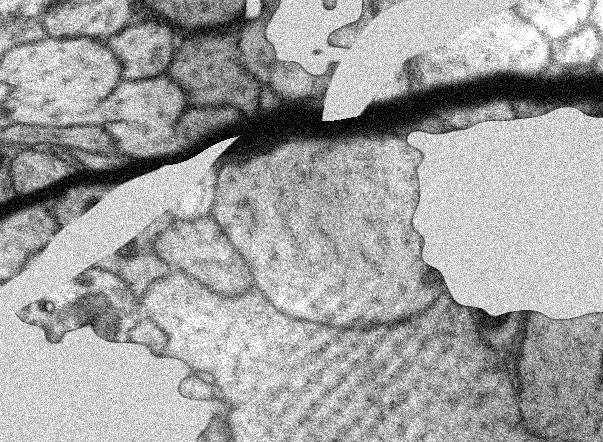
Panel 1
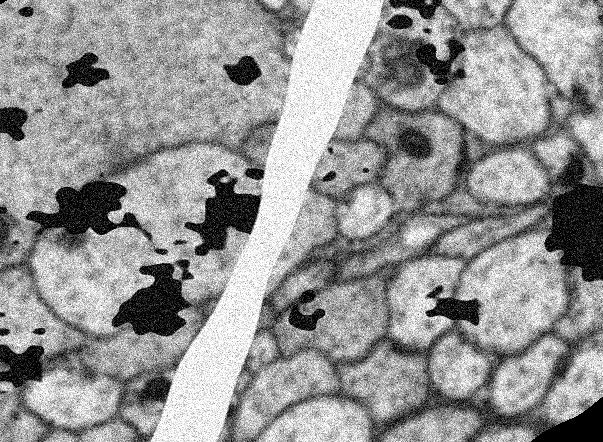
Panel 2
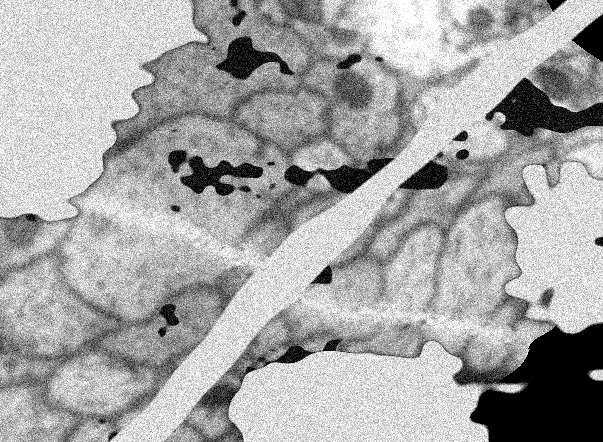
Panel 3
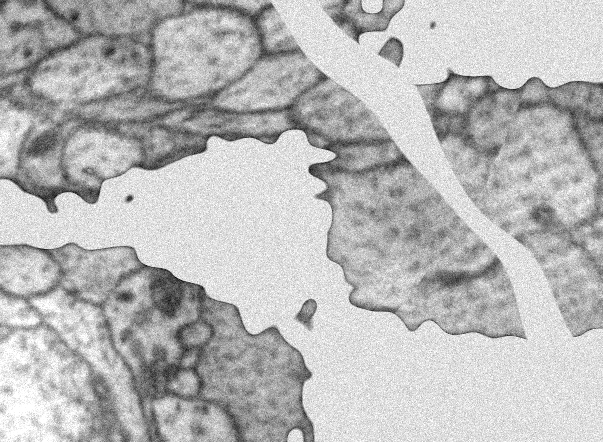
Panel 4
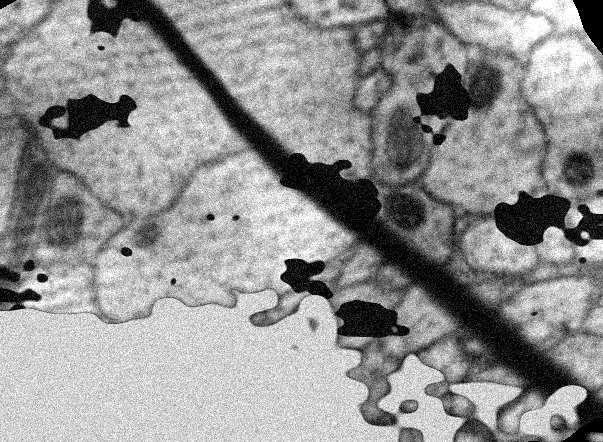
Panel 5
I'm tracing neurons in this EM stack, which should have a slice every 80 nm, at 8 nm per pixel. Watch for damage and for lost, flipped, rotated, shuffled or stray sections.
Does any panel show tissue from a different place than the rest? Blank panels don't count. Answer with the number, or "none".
none

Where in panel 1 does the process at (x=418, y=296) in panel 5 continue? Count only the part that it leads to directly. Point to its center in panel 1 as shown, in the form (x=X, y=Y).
(x=138, y=114)

